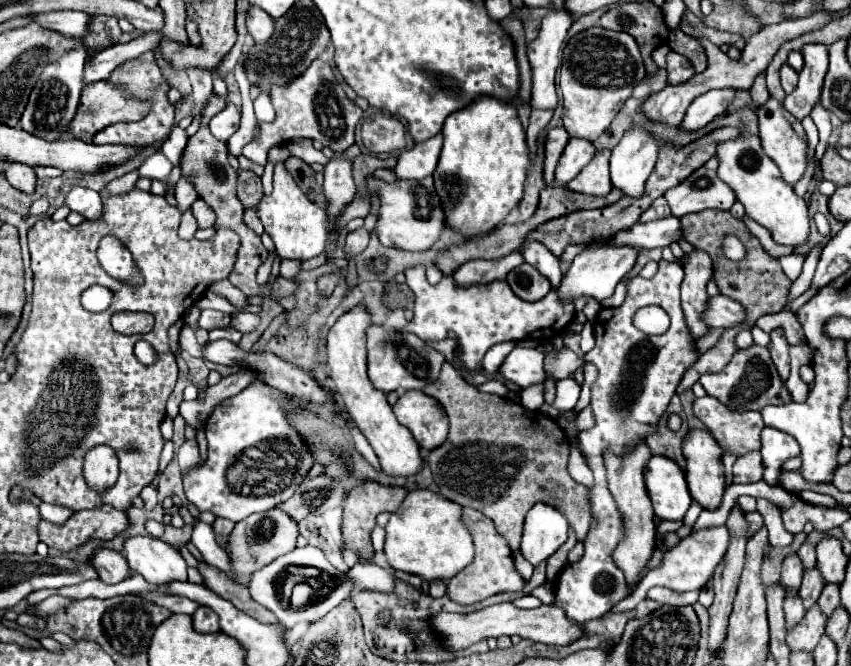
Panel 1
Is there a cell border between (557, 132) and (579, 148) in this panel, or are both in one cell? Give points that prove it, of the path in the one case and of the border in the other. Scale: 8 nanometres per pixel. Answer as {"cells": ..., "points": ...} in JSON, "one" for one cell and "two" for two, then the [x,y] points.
{"cells":"two","points":[[554,183],[558,161],[562,157],[562,153],[564,153],[564,149],[571,138]]}

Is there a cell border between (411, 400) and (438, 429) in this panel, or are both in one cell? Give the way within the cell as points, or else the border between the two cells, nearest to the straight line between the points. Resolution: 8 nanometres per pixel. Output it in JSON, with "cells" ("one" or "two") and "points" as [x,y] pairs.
{"cells":"one","points":[[428,408]]}

